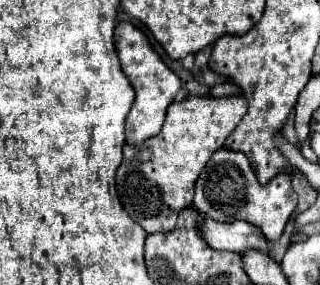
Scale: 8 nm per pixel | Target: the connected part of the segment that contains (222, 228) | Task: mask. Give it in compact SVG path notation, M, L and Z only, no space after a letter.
M203 218L203 236L207 238L207 244L217 250L229 250L229 252L243 252L243 250L259 250L263 254L269 254L267 238L259 234L257 226L251 226L243 220L223 224L215 222L211 218Z

